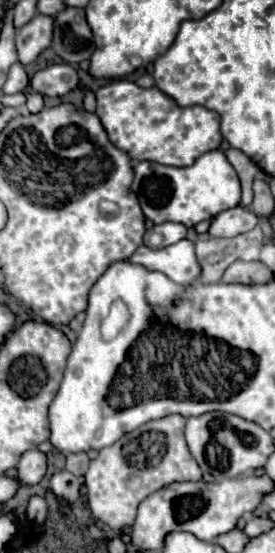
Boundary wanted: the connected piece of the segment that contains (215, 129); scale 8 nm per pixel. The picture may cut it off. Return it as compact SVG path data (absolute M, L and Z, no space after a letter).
M112 80L96 90L96 102L96 114L112 144L128 152L134 162L148 160L166 166L190 166L198 156L218 150L222 144L218 112L198 104L182 108L156 86L140 88L132 80Z

